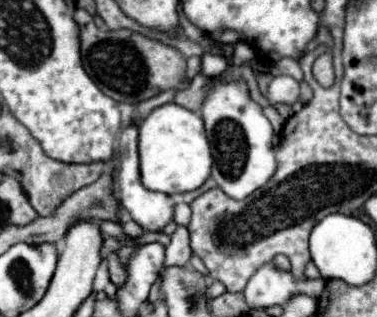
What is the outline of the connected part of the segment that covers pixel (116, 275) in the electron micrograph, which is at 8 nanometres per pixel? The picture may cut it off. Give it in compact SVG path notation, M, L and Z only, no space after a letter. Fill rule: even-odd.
M113 253L113 255L107 257L107 261L109 261L109 275L111 275L111 281L113 281L117 287L123 285L123 281L125 281L125 269L123 269L123 265L119 263L119 257Z

